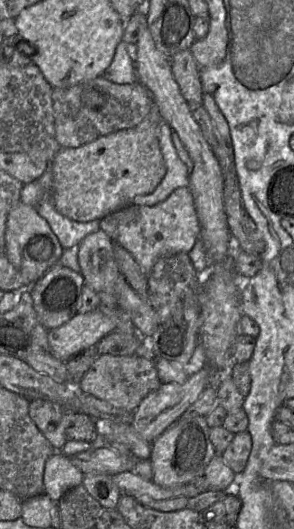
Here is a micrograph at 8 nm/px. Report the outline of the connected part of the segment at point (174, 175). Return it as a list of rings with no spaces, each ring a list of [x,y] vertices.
[[[165,121],[158,124],[157,135],[166,166],[166,174],[153,192],[135,197],[134,204],[152,206],[164,201],[175,189],[189,187],[190,174],[178,156],[172,141],[172,132],[173,129]]]

